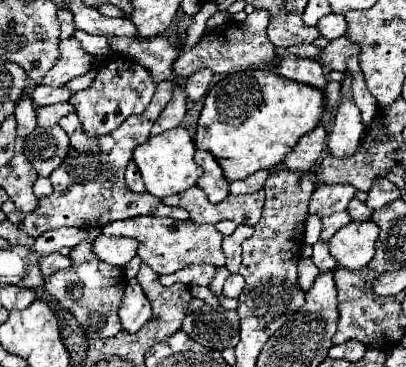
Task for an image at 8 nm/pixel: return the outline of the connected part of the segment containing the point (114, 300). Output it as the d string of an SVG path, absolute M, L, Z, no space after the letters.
M83 241L77 247L73 247L69 257L73 265L67 271L59 271L55 275L45 277L45 289L49 291L49 295L61 301L61 305L75 315L77 323L85 329L87 337L95 339L95 337L117 335L117 331L121 329L117 311L123 299L123 287L125 287L123 269L109 263L101 263L101 259L97 259L91 249L91 241Z

